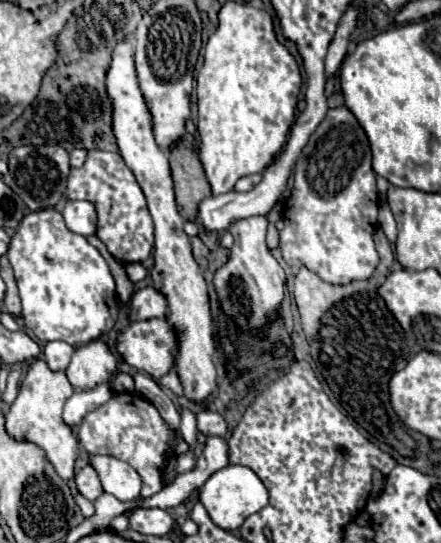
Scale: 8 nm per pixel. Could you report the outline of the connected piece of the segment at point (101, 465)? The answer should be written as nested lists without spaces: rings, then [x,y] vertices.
[[[94,455],[90,457],[90,465],[100,475],[100,483],[104,491],[114,495],[118,501],[134,501],[140,497],[142,479],[128,463],[116,457]]]

